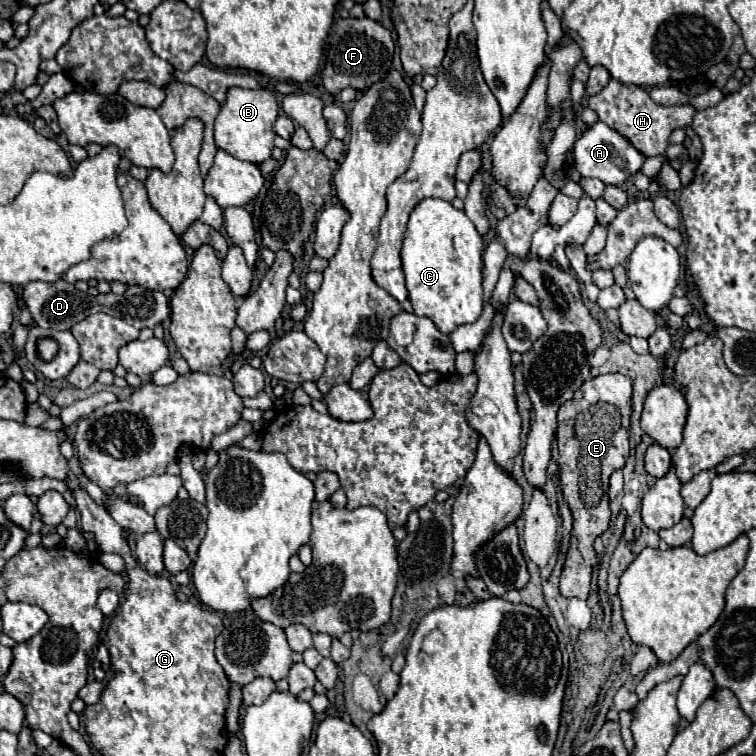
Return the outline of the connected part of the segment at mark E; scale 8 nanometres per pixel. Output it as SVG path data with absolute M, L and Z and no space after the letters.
M620 373L598 375L584 381L570 401L558 409L558 451L560 451L560 489L574 517L572 541L560 575L560 593L564 597L588 599L592 567L598 563L594 541L610 523L608 479L612 471L624 467L630 453L630 413L632 383Z

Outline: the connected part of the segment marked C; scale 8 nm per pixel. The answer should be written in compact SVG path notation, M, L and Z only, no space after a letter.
M422 199L410 213L408 231L402 247L402 267L406 275L408 299L414 307L414 313L432 319L436 327L446 335L450 335L460 325L474 323L482 313L482 253L482 237L478 235L476 227L464 211L454 209L448 201L442 199Z

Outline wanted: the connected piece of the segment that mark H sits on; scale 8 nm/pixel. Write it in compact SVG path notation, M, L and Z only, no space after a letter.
M614 79L608 81L608 85L592 95L588 99L588 107L598 113L600 121L618 131L622 137L626 137L644 157L654 157L666 153L666 147L670 145L668 139L674 129L678 127L690 127L692 117L696 109L690 103L678 103L678 105L658 105L652 101L650 93L642 87L626 87Z

